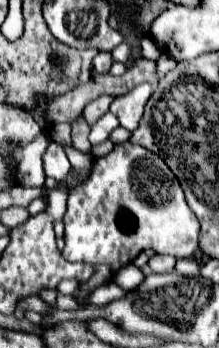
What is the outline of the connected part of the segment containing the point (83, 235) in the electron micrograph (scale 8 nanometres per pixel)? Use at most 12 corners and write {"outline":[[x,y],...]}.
{"outline":[[132,142],[70,192],[64,258],[98,268],[88,304],[146,248],[198,250],[198,220],[158,154]]}

